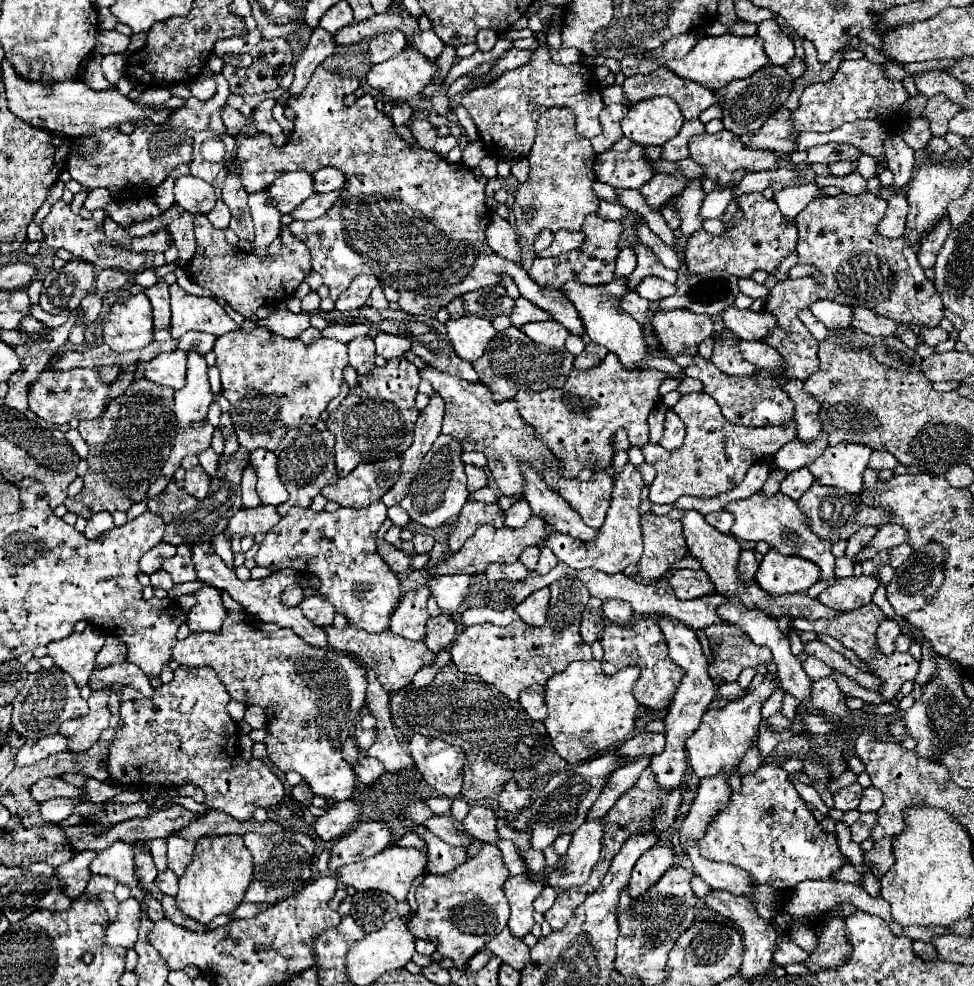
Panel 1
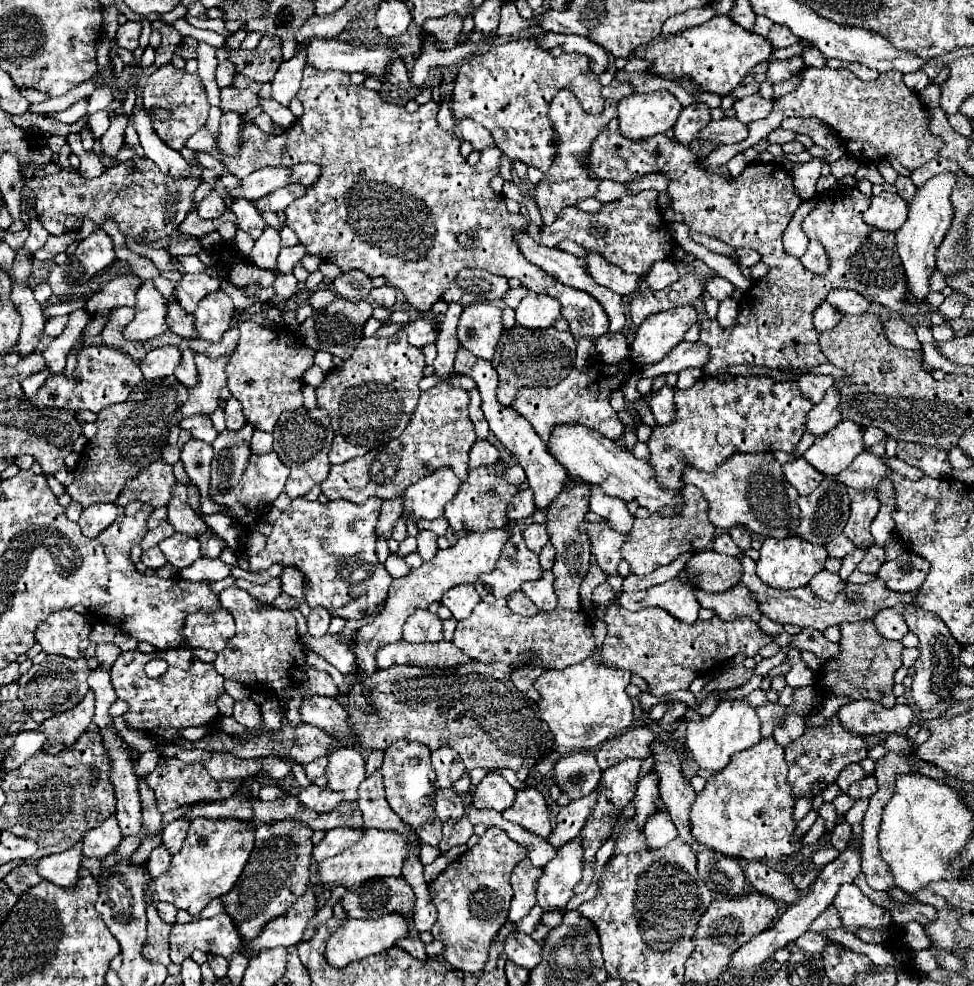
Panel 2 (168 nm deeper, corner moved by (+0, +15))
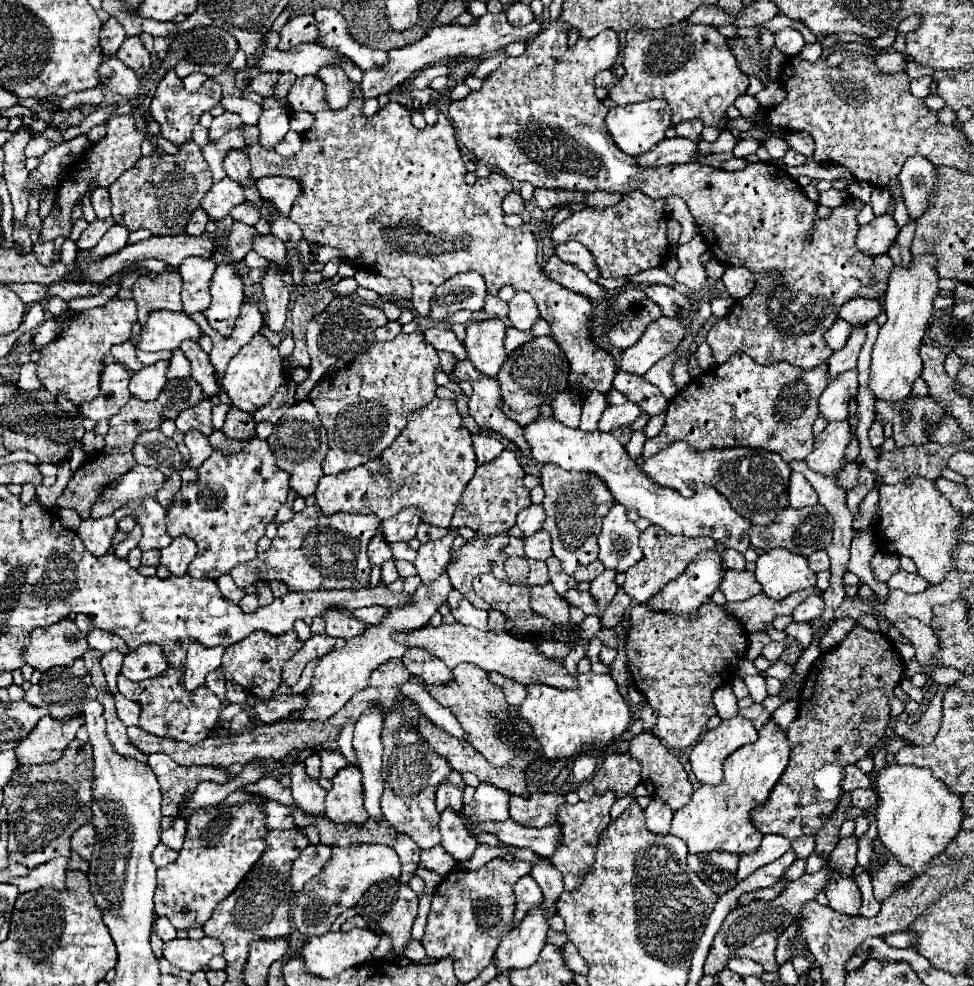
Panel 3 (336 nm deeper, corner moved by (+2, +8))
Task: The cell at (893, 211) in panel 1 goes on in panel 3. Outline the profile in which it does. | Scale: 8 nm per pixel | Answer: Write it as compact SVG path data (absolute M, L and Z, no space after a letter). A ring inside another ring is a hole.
M892 214L876 216L870 224L862 226L856 236L856 246L864 254L884 254L898 236L898 224Z

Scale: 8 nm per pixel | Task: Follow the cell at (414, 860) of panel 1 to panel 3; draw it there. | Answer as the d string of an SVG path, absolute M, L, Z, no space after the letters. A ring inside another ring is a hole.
M356 844L352 848L336 848L332 860L298 892L292 902L292 920L304 936L318 936L330 930L332 922L346 908L354 908L360 896L376 882L386 878L400 878L400 860L396 852L384 844Z

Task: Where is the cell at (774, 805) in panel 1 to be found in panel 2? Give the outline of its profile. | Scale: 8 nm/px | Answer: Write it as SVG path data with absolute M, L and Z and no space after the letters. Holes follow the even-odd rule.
M766 737L758 745L734 755L726 769L706 781L706 787L692 803L692 837L718 853L748 861L782 861L798 855L802 839L794 839L794 795L786 781L786 773L784 749L774 737Z

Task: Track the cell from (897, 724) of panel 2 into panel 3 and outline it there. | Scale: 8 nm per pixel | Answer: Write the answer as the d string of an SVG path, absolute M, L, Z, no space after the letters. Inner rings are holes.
M938 686L934 698L930 700L930 706L926 708L926 712L922 714L922 718L908 726L908 722L896 722L894 732L900 738L910 740L912 744L930 744L932 736L936 736L938 728L940 728L940 720L942 720L942 698L944 692L948 690L948 686Z

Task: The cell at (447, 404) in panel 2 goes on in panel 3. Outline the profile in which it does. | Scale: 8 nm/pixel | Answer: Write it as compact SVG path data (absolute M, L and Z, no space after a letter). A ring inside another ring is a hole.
M434 398L408 418L408 426L384 454L354 470L322 476L316 488L316 504L324 514L376 514L380 520L394 516L404 506L416 506L422 522L450 528L454 508L474 470L472 434L464 426L456 402Z

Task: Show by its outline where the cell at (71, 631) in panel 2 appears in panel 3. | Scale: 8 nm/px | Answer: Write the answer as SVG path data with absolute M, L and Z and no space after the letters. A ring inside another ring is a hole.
M64 618L48 628L36 628L30 634L30 646L24 650L24 660L44 672L54 666L72 666L86 650L86 636L76 628L74 620Z

